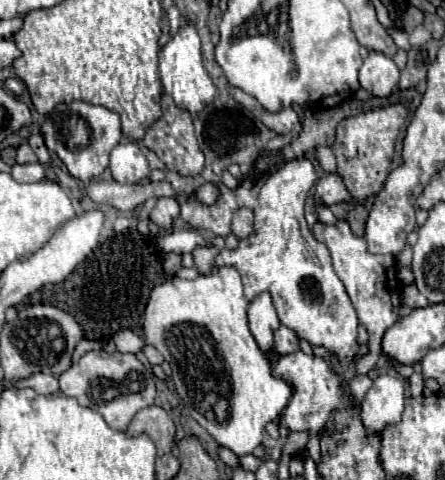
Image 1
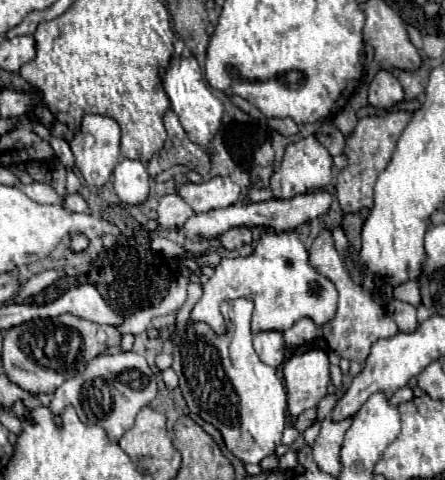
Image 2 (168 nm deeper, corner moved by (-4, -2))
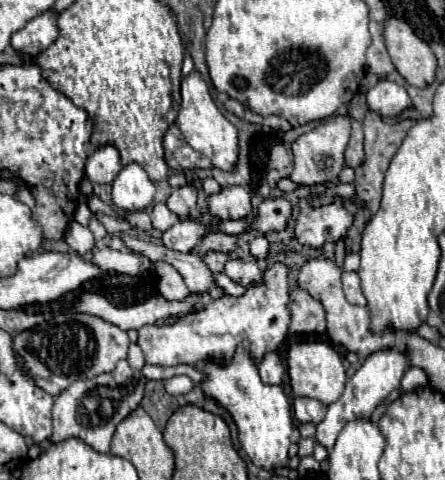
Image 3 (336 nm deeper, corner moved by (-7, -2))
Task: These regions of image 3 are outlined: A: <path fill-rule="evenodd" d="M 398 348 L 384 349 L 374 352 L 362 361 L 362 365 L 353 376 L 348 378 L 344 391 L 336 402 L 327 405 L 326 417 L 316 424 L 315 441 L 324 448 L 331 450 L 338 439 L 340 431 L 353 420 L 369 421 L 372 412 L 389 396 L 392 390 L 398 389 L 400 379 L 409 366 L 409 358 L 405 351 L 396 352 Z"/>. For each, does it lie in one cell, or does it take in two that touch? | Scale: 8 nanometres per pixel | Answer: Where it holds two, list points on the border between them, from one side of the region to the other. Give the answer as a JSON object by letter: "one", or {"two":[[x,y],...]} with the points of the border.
{"A":"one"}

